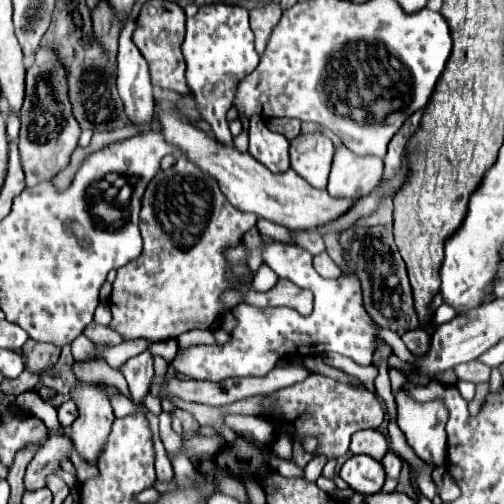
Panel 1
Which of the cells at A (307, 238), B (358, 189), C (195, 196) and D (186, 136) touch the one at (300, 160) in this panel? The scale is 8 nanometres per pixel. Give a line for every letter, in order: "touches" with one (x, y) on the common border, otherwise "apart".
A: apart
B: touches (330, 168)
C: apart
D: touches (305, 179)

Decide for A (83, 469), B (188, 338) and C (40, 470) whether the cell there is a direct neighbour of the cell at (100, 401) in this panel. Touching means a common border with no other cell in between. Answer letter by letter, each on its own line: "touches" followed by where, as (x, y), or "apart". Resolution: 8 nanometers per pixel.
A: touches (84, 459)
B: apart
C: touches (70, 438)

